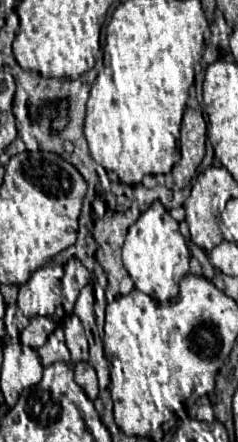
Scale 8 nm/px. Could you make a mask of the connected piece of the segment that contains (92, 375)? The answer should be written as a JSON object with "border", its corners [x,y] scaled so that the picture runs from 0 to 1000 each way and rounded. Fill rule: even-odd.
{"border":[[[353,817],[353,821],[311,821],[311,857],[319,867],[361,885],[361,894],[395,907],[412,898],[412,857],[395,830]]]}

